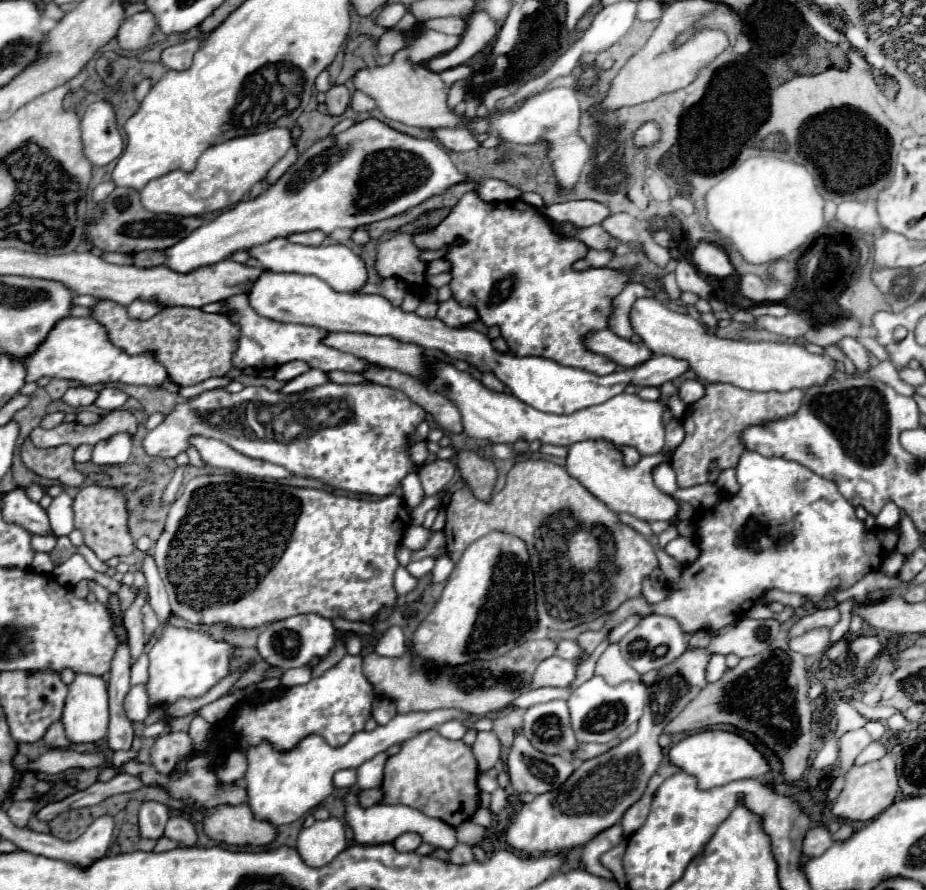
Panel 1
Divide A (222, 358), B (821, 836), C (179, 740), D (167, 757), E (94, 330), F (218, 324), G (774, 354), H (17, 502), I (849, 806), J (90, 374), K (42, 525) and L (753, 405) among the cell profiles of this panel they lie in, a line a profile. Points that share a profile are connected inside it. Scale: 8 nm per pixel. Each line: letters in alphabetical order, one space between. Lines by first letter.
A F
B
C D
E J
G
H K
I
L

